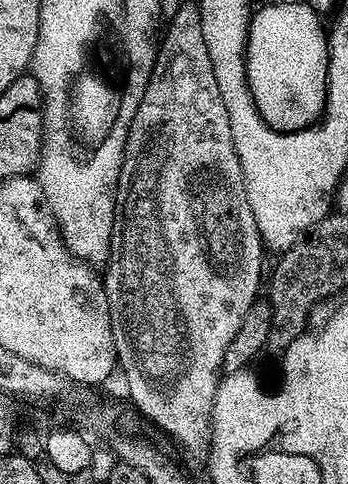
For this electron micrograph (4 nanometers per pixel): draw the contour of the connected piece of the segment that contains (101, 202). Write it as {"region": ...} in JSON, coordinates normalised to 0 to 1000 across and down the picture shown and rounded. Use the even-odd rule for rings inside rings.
{"region":[[[330,271],[282,300],[287,302],[287,337],[261,337],[253,331],[253,345],[236,345],[236,335],[216,337],[198,331],[175,310],[158,316],[124,287],[118,329],[98,362],[101,372],[115,378],[121,401],[132,405],[132,421],[155,448],[167,479],[178,486],[178,498],[216,531],[261,552],[302,550],[316,531],[316,496],[328,475],[328,419],[339,395],[339,372],[353,351],[351,324],[362,316],[359,273]]]}

